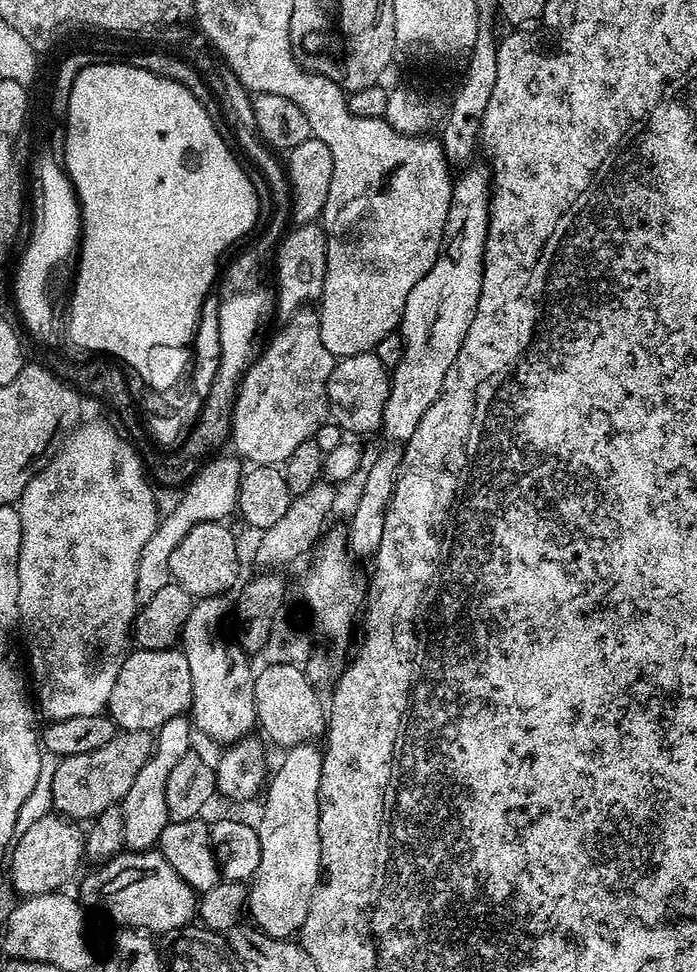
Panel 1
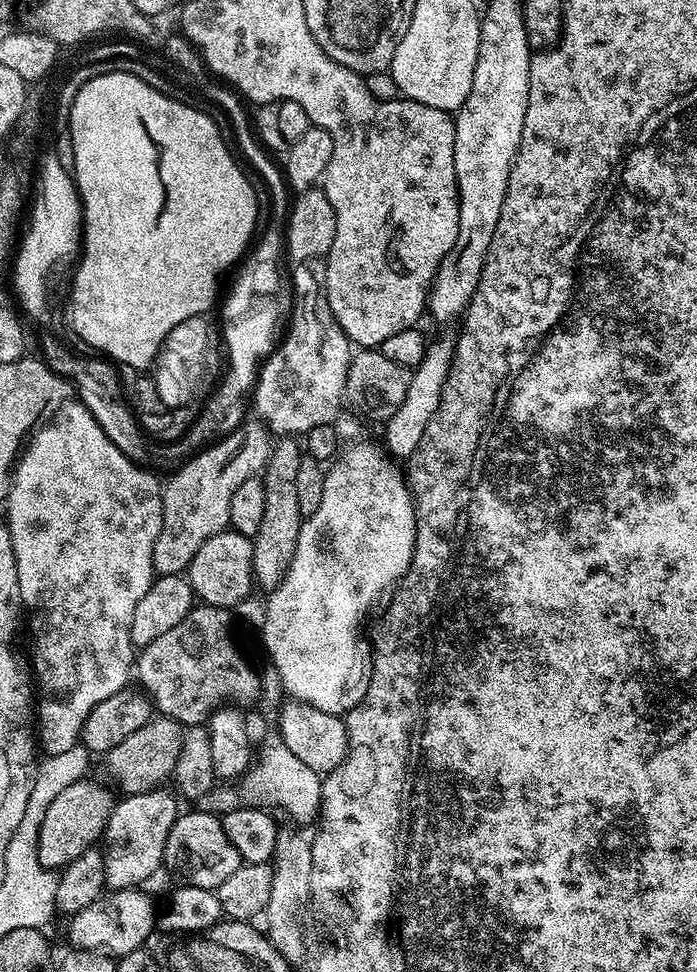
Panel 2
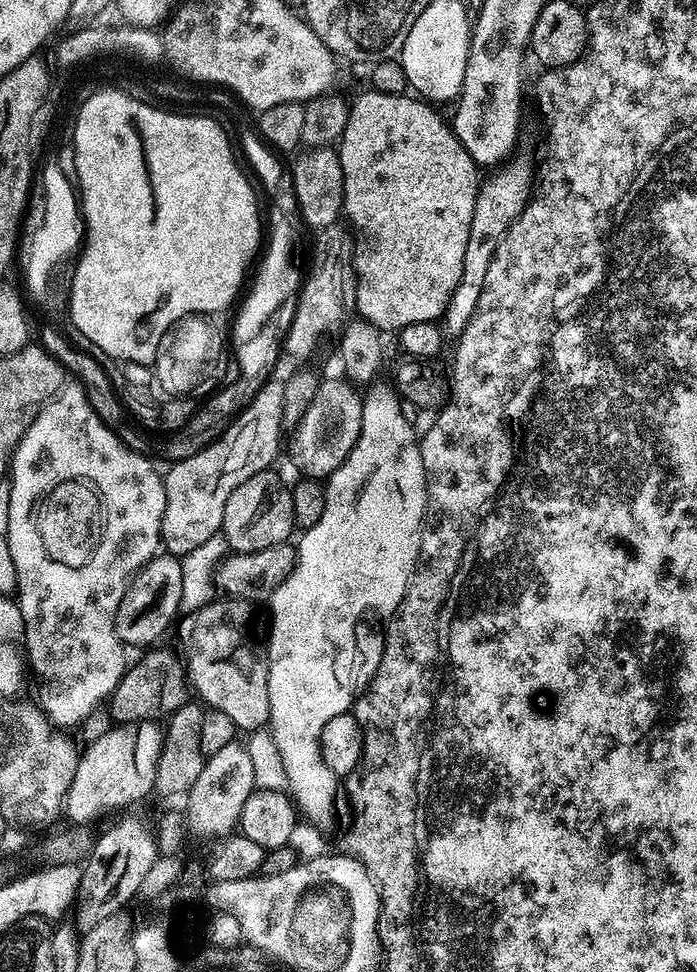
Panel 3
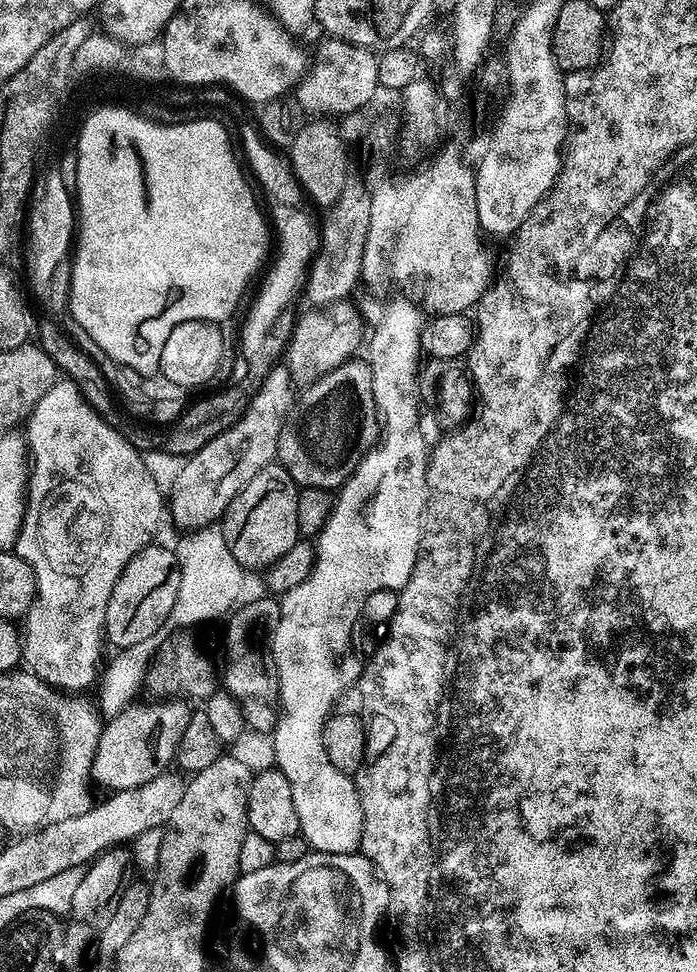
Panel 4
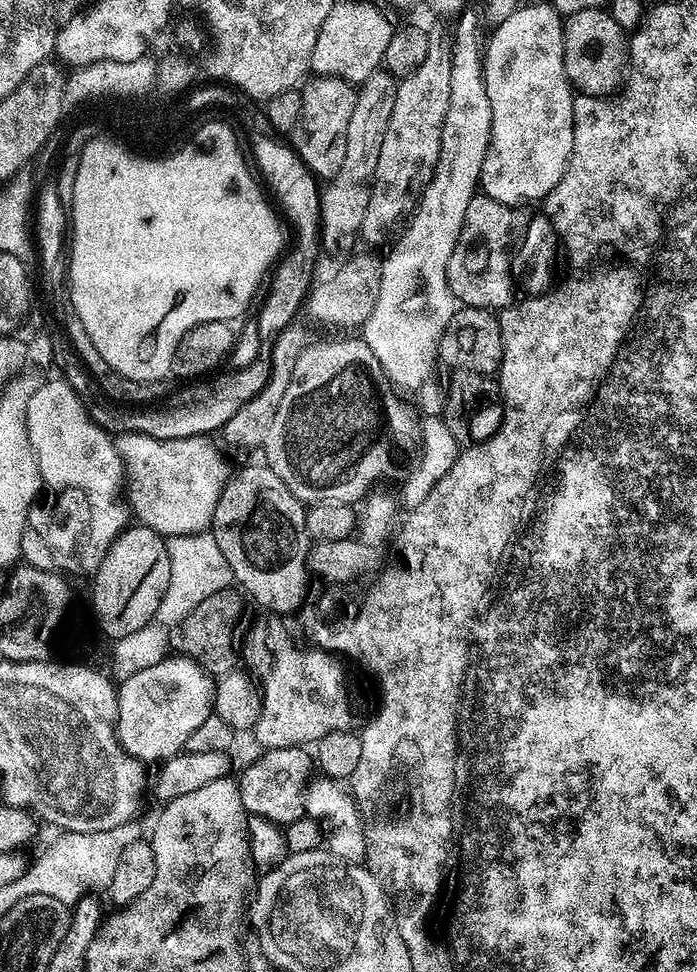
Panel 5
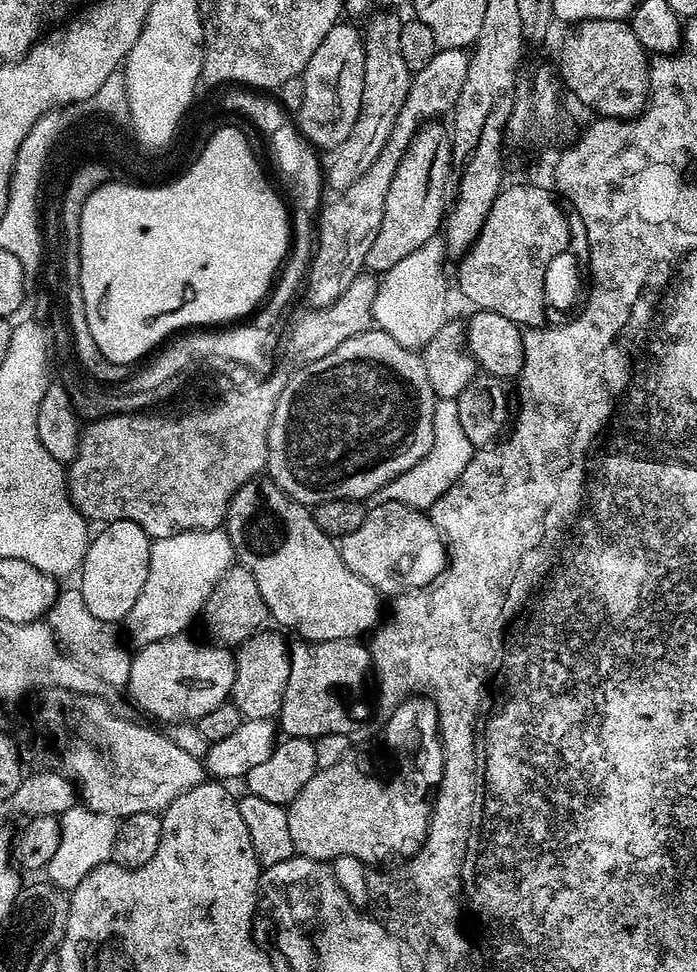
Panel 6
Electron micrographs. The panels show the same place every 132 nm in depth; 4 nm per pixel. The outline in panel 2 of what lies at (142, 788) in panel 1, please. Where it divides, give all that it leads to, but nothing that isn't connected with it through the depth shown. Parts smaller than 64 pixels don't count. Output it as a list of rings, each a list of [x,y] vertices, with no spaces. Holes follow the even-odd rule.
[[[161,786],[153,792],[124,796],[121,804],[119,801],[113,807],[102,837],[106,862],[104,882],[109,889],[136,888],[143,885],[143,880],[150,879],[156,871],[161,871],[166,838],[178,815],[177,797],[172,797],[166,789],[167,787]]]

